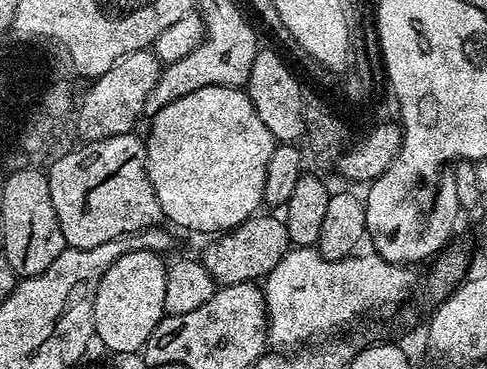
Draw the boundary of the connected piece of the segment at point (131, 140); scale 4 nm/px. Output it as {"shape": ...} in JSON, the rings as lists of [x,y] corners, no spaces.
{"shape":[[[134,133],[113,135],[107,139],[83,142],[83,147],[75,146],[48,170],[52,209],[56,209],[56,221],[60,221],[60,229],[66,238],[67,247],[96,249],[96,245],[104,245],[104,241],[157,227],[163,222],[160,201],[146,172],[146,145],[136,136]]]}

